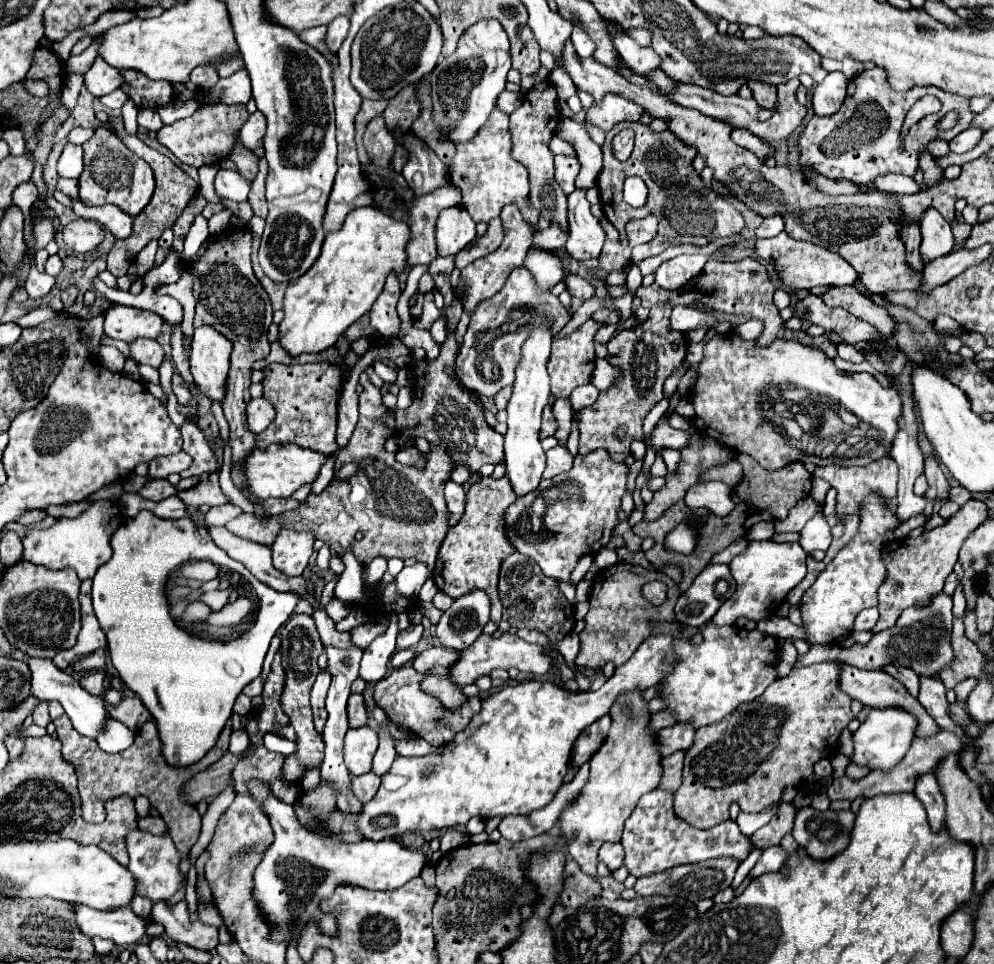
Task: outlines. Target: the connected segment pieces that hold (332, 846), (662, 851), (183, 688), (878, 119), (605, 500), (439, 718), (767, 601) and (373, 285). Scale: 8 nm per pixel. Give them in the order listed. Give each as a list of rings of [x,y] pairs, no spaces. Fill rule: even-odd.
[[[252,780],[248,782],[248,792],[258,801],[276,834],[272,848],[268,848],[264,860],[254,872],[254,900],[260,904],[264,918],[272,926],[274,940],[290,940],[296,944],[300,932],[294,930],[304,928],[310,918],[318,918],[320,930],[334,936],[336,920],[334,916],[320,912],[320,898],[332,896],[334,888],[340,884],[356,884],[368,890],[394,890],[418,878],[422,868],[428,864],[424,852],[408,850],[394,840],[362,840],[358,844],[344,844],[332,836],[320,838],[300,824],[293,806],[274,798],[268,784]]]
[[[656,788],[640,798],[632,816],[626,820],[622,846],[626,850],[624,864],[630,870],[630,874],[640,878],[640,876],[662,872],[680,864],[696,864],[696,862],[704,862],[708,858],[720,858],[720,856],[732,856],[736,860],[744,860],[750,854],[752,844],[748,836],[744,836],[738,830],[736,822],[728,820],[710,830],[698,830],[674,814],[672,800],[674,800],[674,794],[660,792]]]
[[[140,512],[114,532],[112,552],[112,558],[94,576],[96,618],[106,634],[108,652],[122,682],[140,696],[156,720],[166,764],[186,768],[202,760],[216,744],[232,716],[234,700],[246,684],[260,676],[270,640],[290,618],[298,600],[292,592],[276,592],[256,580],[244,564],[232,560],[214,544],[206,528],[192,524],[188,518],[162,520],[152,512]],[[196,560],[208,560],[222,570],[236,572],[244,578],[244,594],[258,596],[258,620],[250,632],[232,642],[206,642],[178,628],[168,610],[166,582],[170,572]],[[262,620],[264,624],[260,624]]]
[[[872,68],[858,74],[850,82],[850,86],[852,94],[846,94],[842,108],[834,116],[828,118],[814,116],[800,132],[796,148],[800,152],[798,162],[804,174],[814,170],[830,180],[852,180],[852,182],[872,180],[872,176],[880,176],[880,172],[914,176],[918,168],[920,150],[926,150],[928,142],[934,138],[952,140],[956,134],[968,128],[968,120],[972,120],[974,116],[968,110],[968,100],[964,100],[962,96],[952,96],[950,92],[940,92],[940,88],[912,88],[908,92],[892,92],[880,68]],[[926,94],[934,94],[942,102],[940,112],[924,116],[916,126],[910,126],[910,130],[902,136],[902,126],[908,110],[914,106],[916,100],[920,100]],[[948,112],[958,114],[956,126],[950,130],[940,128],[938,132],[938,122]]]
[[[590,452],[588,456],[576,456],[574,468],[566,474],[558,474],[552,480],[542,480],[540,488],[518,496],[504,512],[504,524],[510,544],[516,552],[534,558],[546,576],[570,576],[578,564],[578,558],[586,552],[598,552],[610,540],[610,532],[616,524],[616,512],[620,508],[620,498],[626,492],[628,466],[608,460],[606,452]]]
[[[412,666],[396,668],[394,672],[390,672],[386,678],[382,678],[376,684],[374,700],[376,700],[376,706],[380,706],[386,712],[390,722],[414,732],[416,736],[424,738],[432,746],[440,746],[440,744],[448,742],[456,732],[460,732],[468,726],[470,718],[480,710],[480,698],[472,696],[460,708],[448,710],[442,706],[442,702],[438,698],[434,698],[432,694],[428,694],[420,688],[422,680],[424,680],[424,674],[416,672]]]
[[[772,540],[750,542],[744,552],[740,552],[730,564],[730,574],[736,580],[736,592],[720,606],[716,616],[712,618],[714,624],[734,624],[736,618],[746,616],[750,620],[762,620],[760,614],[768,612],[770,616],[776,614],[778,606],[784,602],[786,594],[802,582],[806,576],[806,552],[800,548],[798,542],[778,544]]]
[[[356,208],[346,216],[344,226],[338,232],[326,234],[324,248],[320,260],[296,282],[290,282],[284,294],[284,320],[278,324],[278,344],[290,354],[300,356],[304,352],[324,352],[336,344],[336,340],[346,332],[350,324],[354,324],[360,316],[364,316],[376,296],[380,296],[380,288],[384,288],[384,280],[388,272],[402,272],[404,264],[404,244],[408,242],[408,226],[400,224],[400,220],[392,220],[374,208]]]

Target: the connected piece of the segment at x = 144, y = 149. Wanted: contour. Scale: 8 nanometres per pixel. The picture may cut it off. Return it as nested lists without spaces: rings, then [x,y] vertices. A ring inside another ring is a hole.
[[[110,116],[108,118],[110,122],[110,128],[116,136],[120,136],[120,140],[128,146],[128,150],[132,150],[138,158],[142,158],[146,164],[150,164],[152,172],[154,172],[154,178],[156,178],[156,190],[154,190],[154,196],[152,200],[148,202],[148,208],[144,208],[144,212],[140,212],[140,216],[134,218],[134,232],[126,238],[126,240],[118,240],[114,244],[114,250],[116,252],[108,252],[108,270],[114,274],[114,276],[124,276],[130,268],[130,262],[132,258],[136,258],[136,254],[150,242],[150,240],[156,240],[162,236],[162,232],[166,228],[172,228],[172,224],[178,220],[178,216],[182,214],[188,200],[192,200],[192,196],[198,192],[198,186],[196,182],[186,174],[182,172],[168,156],[152,150],[150,146],[146,146],[136,134],[128,134],[124,130],[124,122],[120,116]]]

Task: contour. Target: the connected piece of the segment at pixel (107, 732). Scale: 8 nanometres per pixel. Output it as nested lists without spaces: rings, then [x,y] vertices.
[[[106,720],[104,730],[96,736],[96,742],[104,752],[120,752],[132,744],[134,734],[136,730],[130,730],[126,724],[120,724],[116,720]]]

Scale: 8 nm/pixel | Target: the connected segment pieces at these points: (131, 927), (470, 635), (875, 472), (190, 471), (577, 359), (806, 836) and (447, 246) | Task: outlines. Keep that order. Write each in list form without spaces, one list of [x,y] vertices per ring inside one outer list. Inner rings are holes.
[[[74,906],[74,916],[78,928],[94,938],[108,938],[116,946],[130,946],[136,942],[142,942],[146,938],[146,920],[136,916],[130,908],[120,908],[112,912],[100,912],[88,906]]]
[[[470,592],[468,596],[456,598],[456,602],[442,614],[434,628],[434,636],[444,648],[464,650],[480,634],[490,614],[490,600],[484,592]]]
[[[888,456],[872,462],[872,464],[866,464],[866,466],[850,466],[850,468],[844,468],[844,466],[836,466],[836,464],[830,464],[830,466],[822,466],[822,468],[816,468],[812,472],[812,476],[816,478],[822,478],[822,480],[828,480],[838,496],[836,496],[836,512],[838,516],[842,518],[842,514],[858,514],[858,506],[860,506],[860,500],[864,500],[866,494],[878,490],[882,496],[888,496],[888,498],[894,498],[896,496],[896,484],[898,484],[898,468],[896,468],[896,462]]]
[[[186,420],[182,426],[182,440],[184,440],[184,446],[182,450],[186,454],[192,456],[192,466],[186,468],[184,472],[180,472],[182,478],[188,478],[188,476],[200,476],[200,474],[210,474],[210,472],[216,472],[218,470],[218,462],[216,462],[216,456],[214,456],[214,450],[210,448],[204,432],[200,430],[200,426],[192,420]]]
[[[588,320],[574,334],[552,342],[552,394],[556,398],[568,398],[574,388],[590,382],[594,370],[594,334],[598,328],[600,324]]]
[[[802,808],[796,814],[796,822],[794,822],[794,830],[792,836],[794,840],[806,850],[806,854],[814,860],[830,860],[836,854],[844,852],[844,848],[848,848],[850,842],[850,830],[854,824],[854,812],[852,810],[814,810],[814,808]]]
[[[462,206],[446,208],[436,220],[436,248],[440,256],[454,256],[476,238],[476,224]]]

